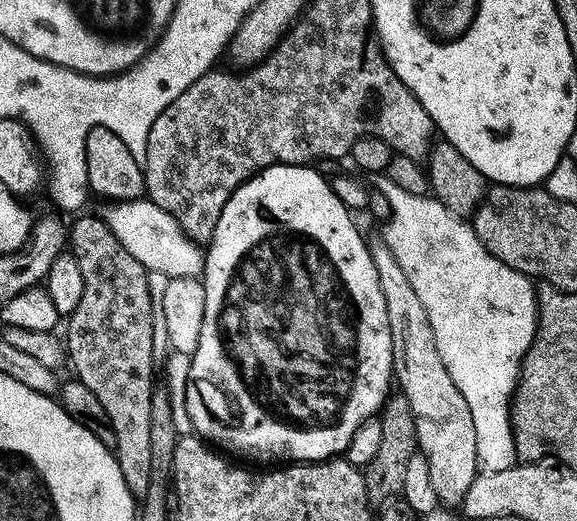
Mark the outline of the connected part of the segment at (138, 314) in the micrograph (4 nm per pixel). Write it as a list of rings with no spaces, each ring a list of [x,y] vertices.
[[[86,215],[84,217],[79,216],[73,220],[71,227],[68,231],[68,241],[70,244],[70,251],[78,258],[80,263],[81,274],[84,275],[84,294],[80,299],[80,304],[76,307],[76,311],[69,314],[67,318],[68,327],[66,329],[66,335],[64,334],[65,346],[67,350],[67,356],[72,363],[76,373],[77,380],[80,380],[94,395],[96,399],[99,399],[101,407],[108,414],[108,419],[112,423],[112,429],[116,434],[116,443],[114,444],[114,454],[120,467],[121,475],[124,477],[125,486],[128,487],[129,493],[135,497],[135,500],[141,501],[148,493],[148,485],[151,483],[151,461],[152,454],[149,448],[149,436],[151,434],[151,407],[152,407],[152,391],[154,390],[156,381],[154,381],[154,368],[156,368],[156,362],[152,355],[152,285],[149,285],[148,279],[150,279],[148,271],[143,267],[138,260],[134,259],[132,255],[128,254],[128,251],[124,250],[120,241],[116,238],[116,235],[112,234],[111,229],[106,225],[106,222],[102,220],[101,216]]]

